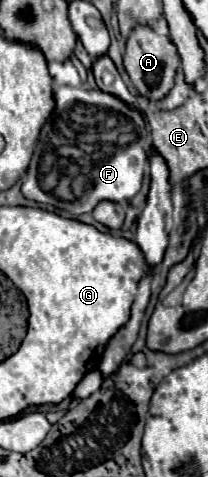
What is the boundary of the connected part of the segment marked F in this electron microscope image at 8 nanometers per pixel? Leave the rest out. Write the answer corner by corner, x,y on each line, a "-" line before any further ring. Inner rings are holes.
73,86
55,88
55,102
57,106
47,124
41,128
39,144
23,178
23,196
41,204
51,204
59,210
67,210
75,216
91,212
101,200
131,200
142,186
145,164
149,161
147,146
151,144
151,130
141,112
127,106
113,94
101,90
81,90

